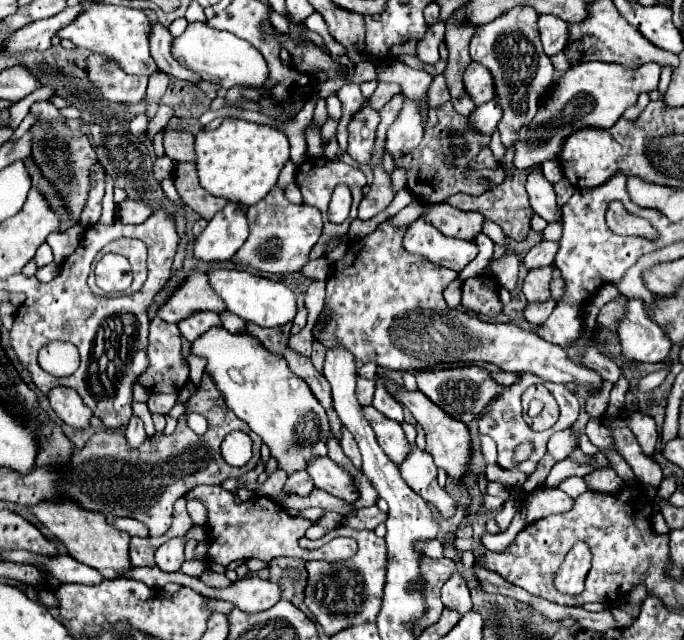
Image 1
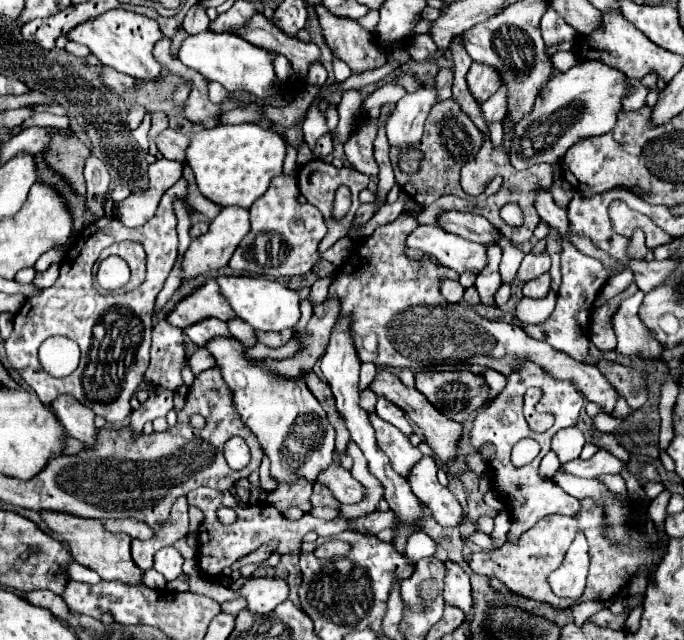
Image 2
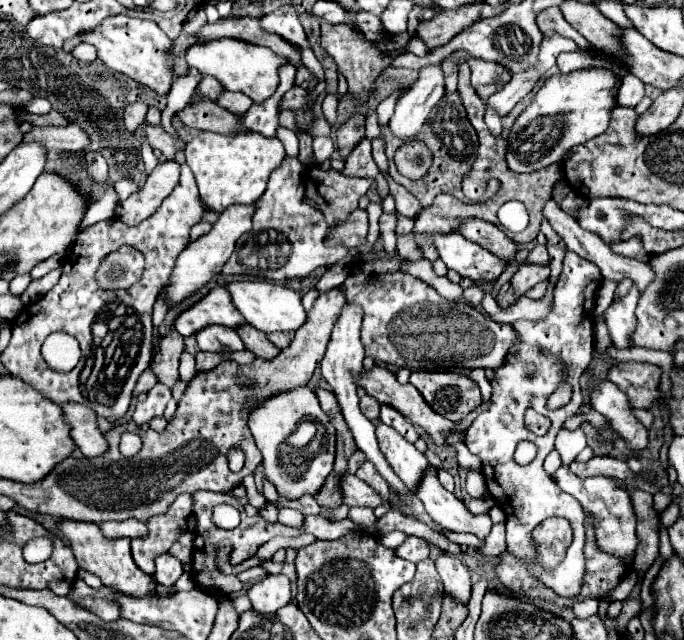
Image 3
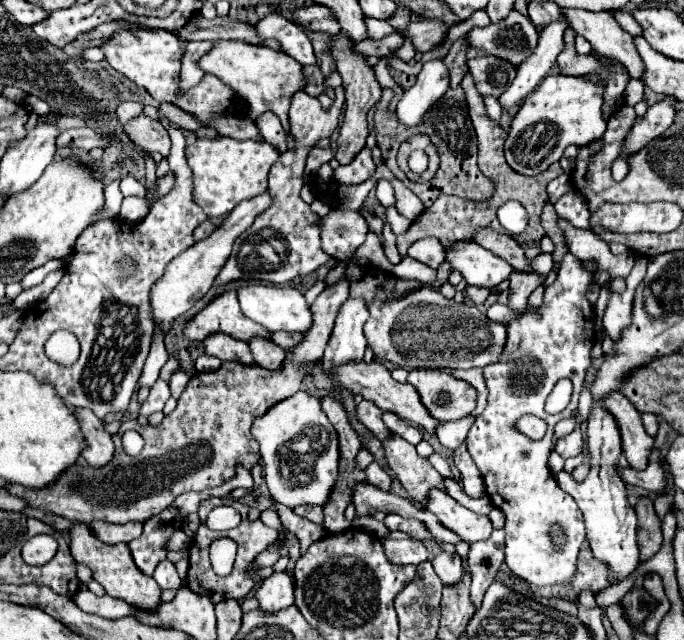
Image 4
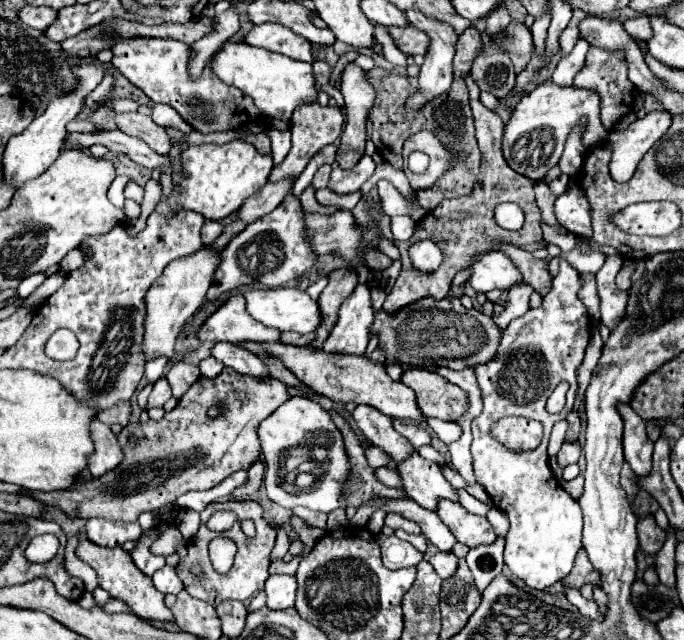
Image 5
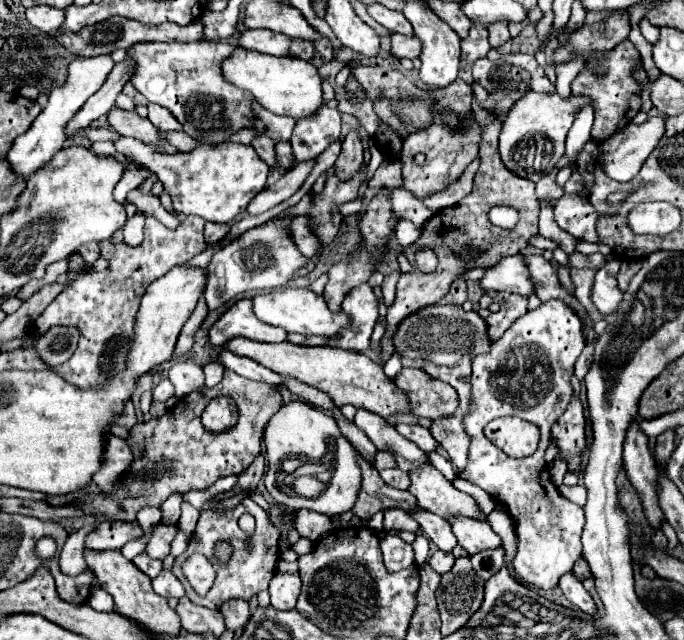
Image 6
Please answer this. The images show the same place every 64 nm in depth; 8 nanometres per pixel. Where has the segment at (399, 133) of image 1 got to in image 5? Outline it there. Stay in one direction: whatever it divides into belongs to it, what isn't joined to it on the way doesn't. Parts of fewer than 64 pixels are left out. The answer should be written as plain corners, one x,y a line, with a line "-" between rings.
408,10
406,12
406,18
410,20
412,26
420,28
422,32
428,32
428,38
430,38
430,44
428,44
428,52
424,54
424,64
420,66
420,76
418,76
418,92
406,102
406,106
410,110
416,110
424,104
424,100
430,100
432,96
438,96
442,92
446,92
454,80
454,70
452,70
452,60
454,60
454,54
456,54
456,40
458,40
458,34
452,30
450,24
444,24
444,22
438,22
438,20
432,20
428,16
424,16
422,12
416,12
416,10

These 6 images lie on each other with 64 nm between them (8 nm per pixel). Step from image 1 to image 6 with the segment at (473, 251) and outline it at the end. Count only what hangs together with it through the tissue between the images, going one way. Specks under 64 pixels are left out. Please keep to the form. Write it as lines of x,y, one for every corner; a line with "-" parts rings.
522,254
502,258
494,268
488,270
488,274
480,280
480,284
484,290
498,290
520,296
534,294
532,276
528,276
528,266
524,264

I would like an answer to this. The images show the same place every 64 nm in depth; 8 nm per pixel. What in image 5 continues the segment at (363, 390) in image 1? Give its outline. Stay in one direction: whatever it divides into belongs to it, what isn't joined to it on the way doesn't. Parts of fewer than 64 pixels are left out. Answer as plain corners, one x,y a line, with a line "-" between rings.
360,404
360,406
356,406
352,418
356,420
356,426
362,430
362,434
374,446
388,452
388,456
396,464
400,464
400,460
406,460
408,456
412,456
412,452
416,452
412,448
412,444
408,444
408,440
404,440
404,436
400,436
392,428
392,418
376,412
376,408

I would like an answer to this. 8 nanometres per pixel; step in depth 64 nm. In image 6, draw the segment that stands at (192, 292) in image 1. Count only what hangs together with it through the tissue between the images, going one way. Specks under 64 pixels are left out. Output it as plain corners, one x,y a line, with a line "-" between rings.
238,300
210,330
210,342
214,346
222,346
228,340
244,336
256,342
284,342
288,332
284,328
276,328
270,324
264,324
262,320
256,318
252,312
252,302
250,300

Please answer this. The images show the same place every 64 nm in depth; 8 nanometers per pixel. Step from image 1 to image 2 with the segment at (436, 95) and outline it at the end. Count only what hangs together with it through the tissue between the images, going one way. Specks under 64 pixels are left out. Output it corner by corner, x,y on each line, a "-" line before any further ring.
440,68
436,74
436,90
438,90
438,100
446,100
452,96
452,68

